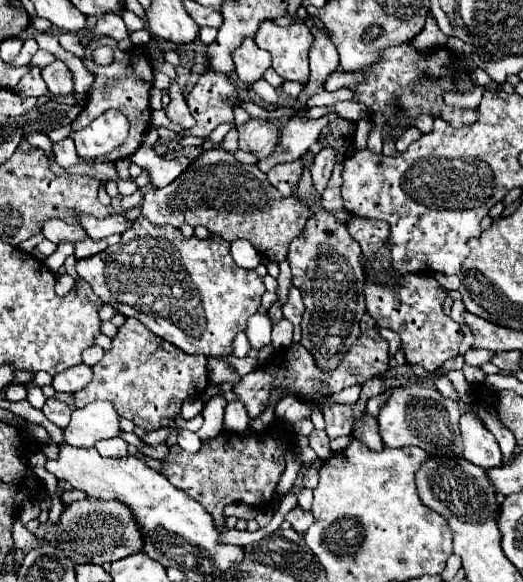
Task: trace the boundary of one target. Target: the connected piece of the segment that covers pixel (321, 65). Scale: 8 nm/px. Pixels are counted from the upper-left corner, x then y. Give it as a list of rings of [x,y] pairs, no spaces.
[[[310,17],[306,19],[306,23],[310,25],[310,29],[312,29],[316,39],[314,39],[314,45],[310,49],[310,71],[312,71],[312,75],[310,75],[310,81],[306,83],[306,87],[302,89],[302,93],[298,95],[298,101],[308,101],[316,93],[324,91],[326,79],[338,69],[336,47],[332,47],[328,35],[318,31],[314,27],[314,23],[310,21]]]

